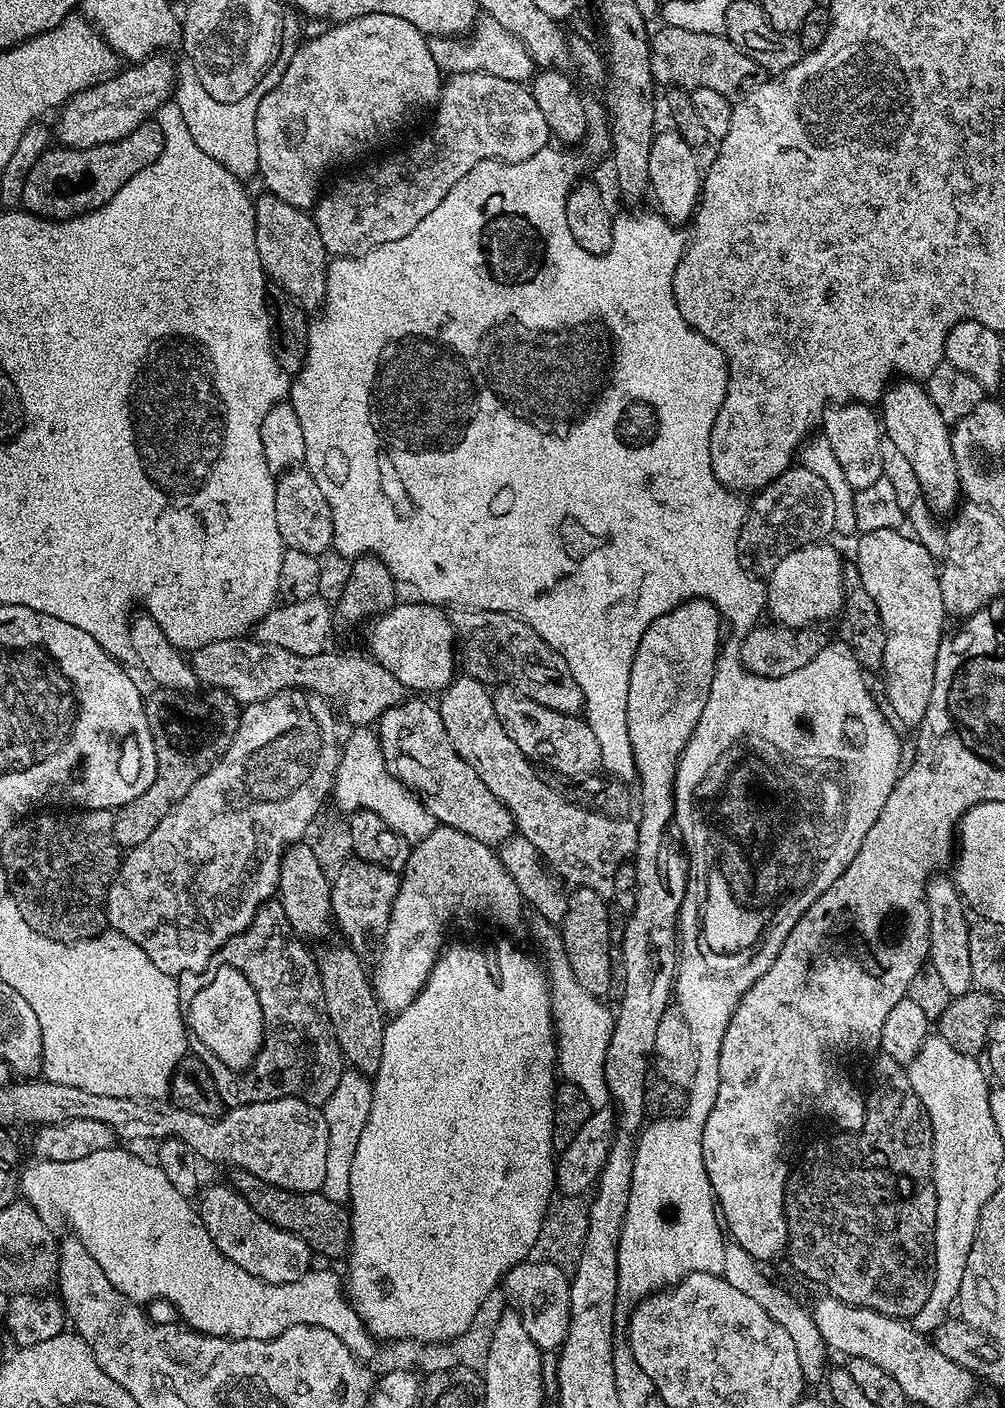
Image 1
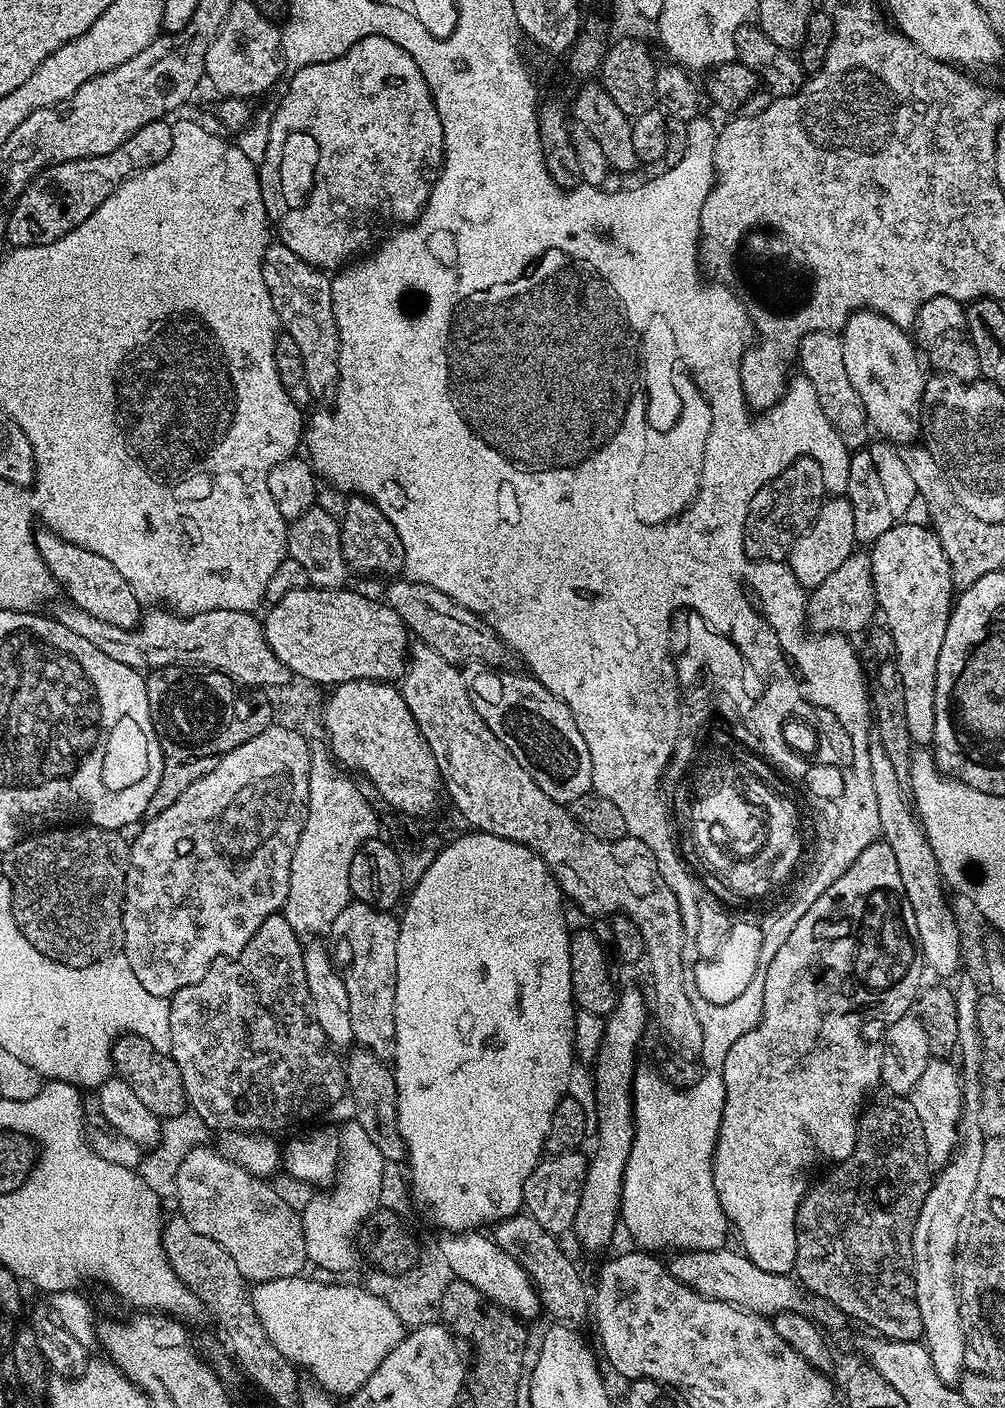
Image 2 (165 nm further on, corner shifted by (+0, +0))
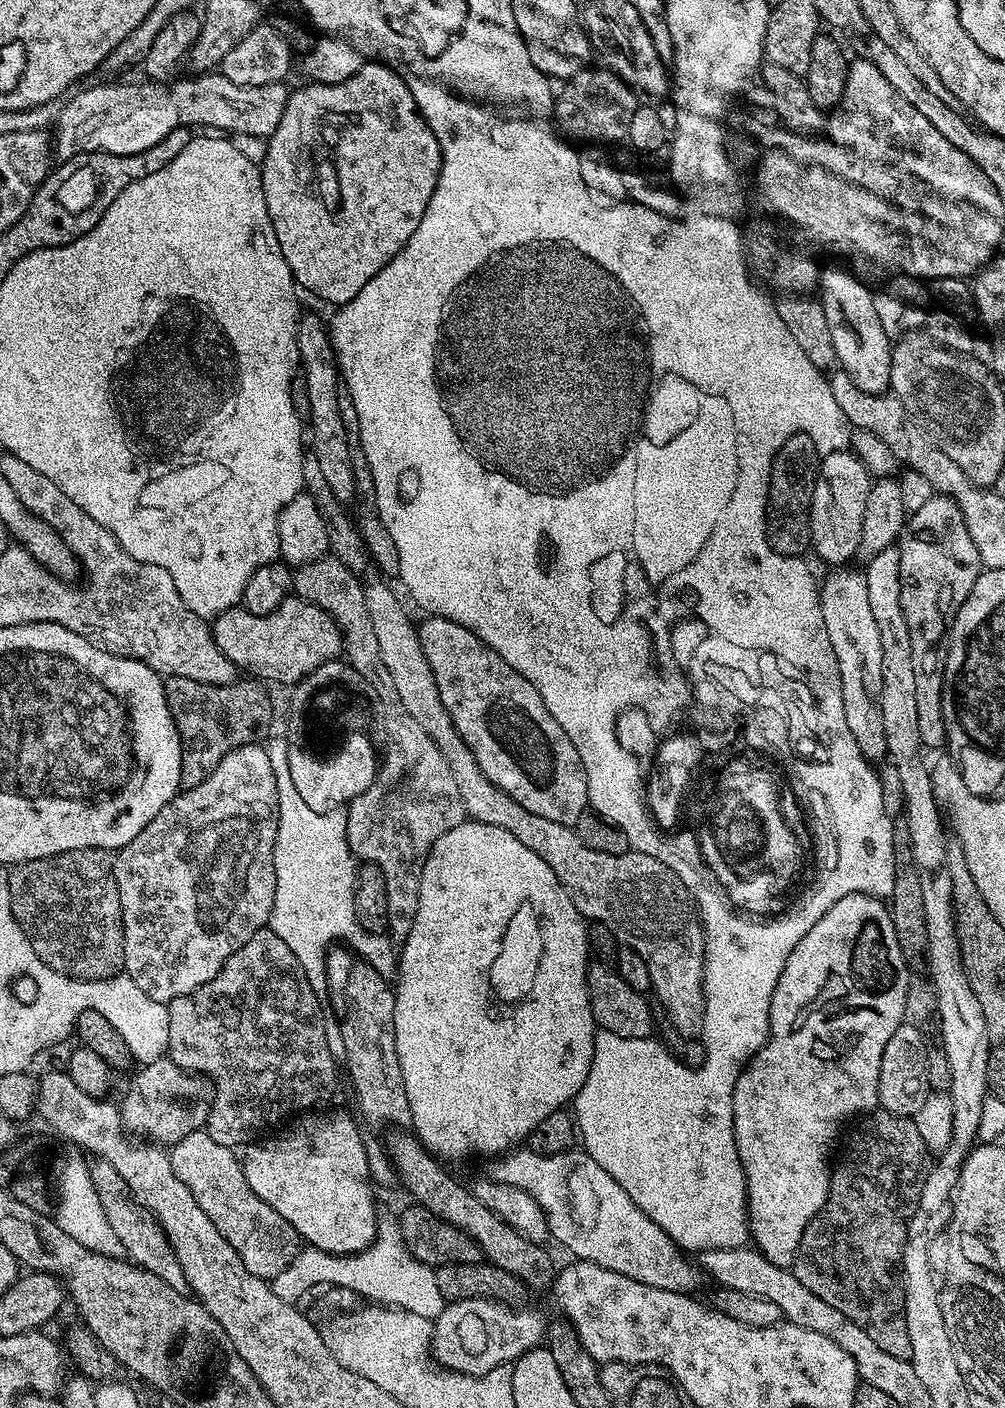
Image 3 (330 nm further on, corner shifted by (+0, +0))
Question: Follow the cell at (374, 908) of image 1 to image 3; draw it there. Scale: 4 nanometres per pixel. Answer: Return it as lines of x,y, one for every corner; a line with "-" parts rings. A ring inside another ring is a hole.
363,962
348,972
348,981
344,984
344,1000
348,1003
348,1017
340,1024
340,1033
344,1043
342,1064
348,1067
348,1076
352,1079
352,1088
356,1091
356,1104
360,1107
359,1115
372,1124
396,1124
392,1126
411,1125
410,1102
406,1098
406,1082
402,1082
402,1066
398,1062
398,1050
394,1038
394,1002
396,993
393,985
385,977
376,973

